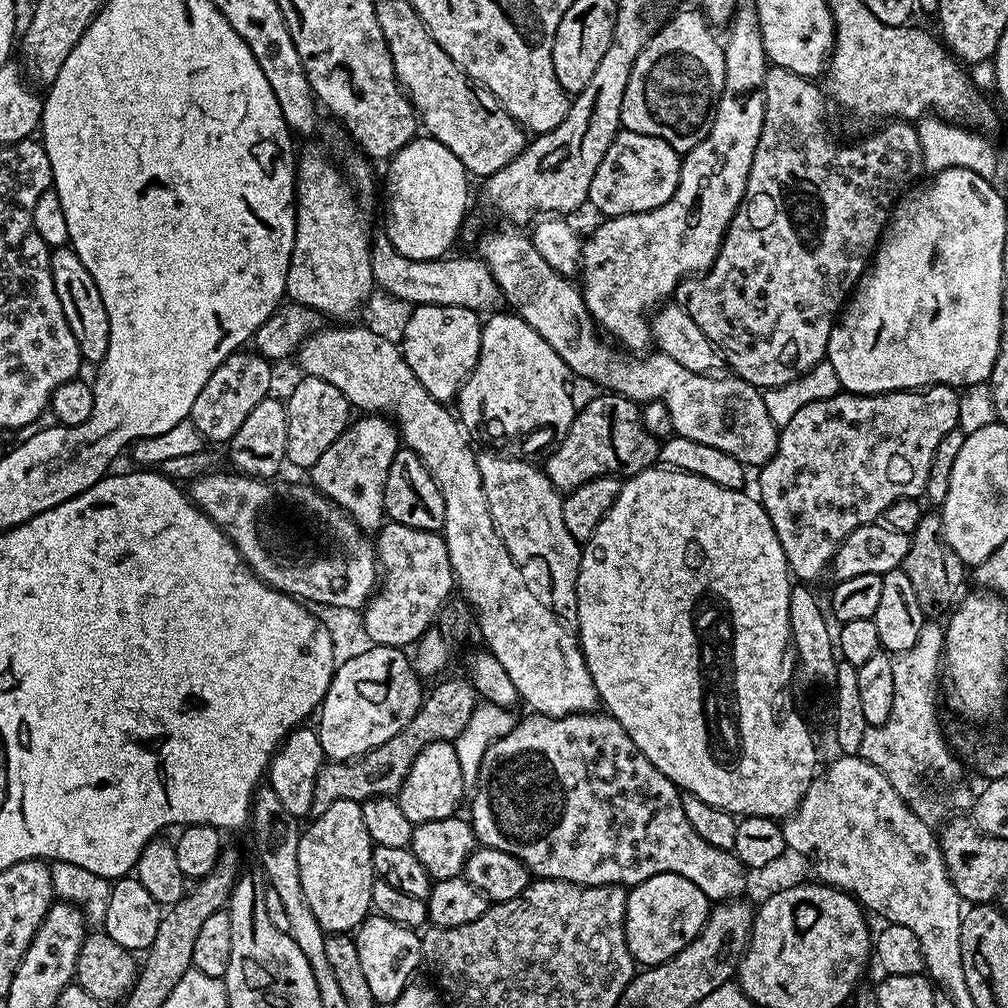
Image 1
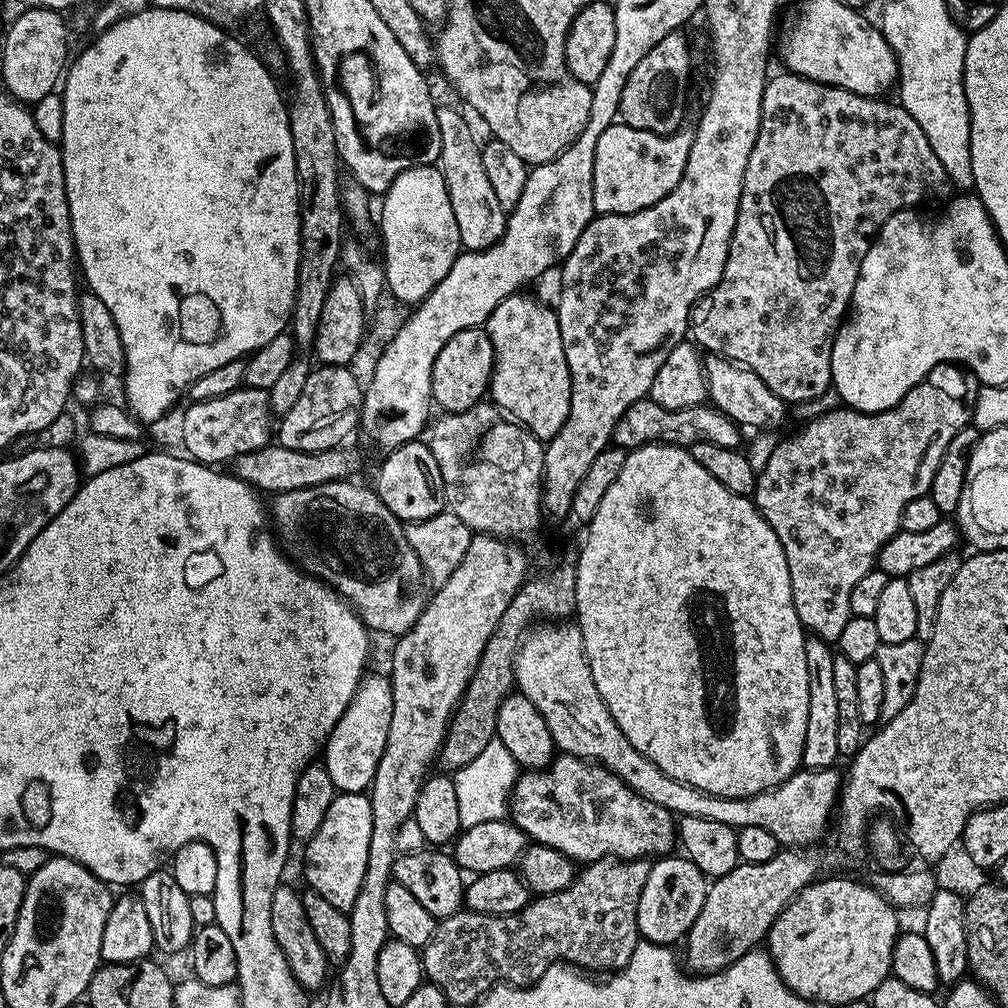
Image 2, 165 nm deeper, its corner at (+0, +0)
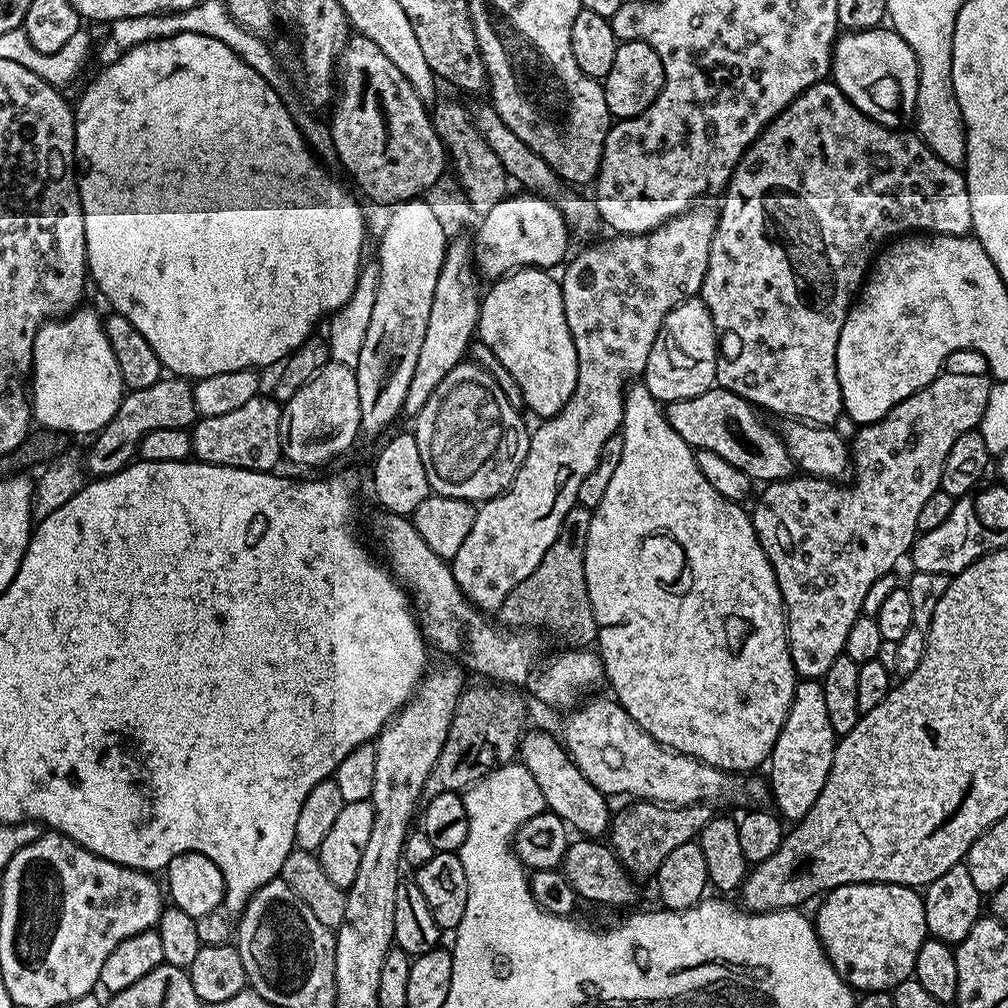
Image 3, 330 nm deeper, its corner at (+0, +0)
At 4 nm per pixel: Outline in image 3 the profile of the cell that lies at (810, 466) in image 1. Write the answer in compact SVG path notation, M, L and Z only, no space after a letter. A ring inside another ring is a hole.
M941 371L926 387L895 404L878 422L863 425L857 431L860 433L851 437L854 476L856 472L852 488L847 488L844 482L793 474L786 480L771 481L756 509L751 509L758 542L774 570L782 594L790 658L797 677L820 680L826 670L830 670L834 658L844 655L846 634L850 634L850 626L862 615L866 590L870 590L878 578L893 571L916 540L918 513L930 496L940 490L942 466L946 454L950 454L950 446L979 425L993 381L976 372L948 371Z

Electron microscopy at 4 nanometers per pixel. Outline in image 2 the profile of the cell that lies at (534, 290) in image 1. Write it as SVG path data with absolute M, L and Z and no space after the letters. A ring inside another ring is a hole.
M437 107L436 117L438 118L438 134L440 135L438 167L446 182L446 190L450 194L450 206L454 206L454 222L458 222L460 243L470 252L477 252L479 248L489 248L504 233L506 209L498 202L498 198L494 194L494 186L490 186L490 178L486 178L486 170L482 166L482 154L480 153L481 141L476 141L476 136L472 133L467 118L458 109Z

